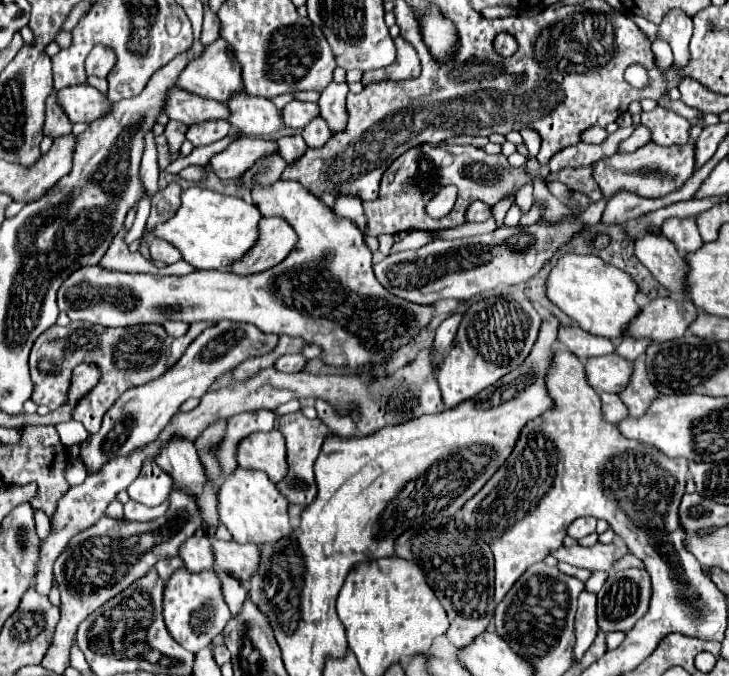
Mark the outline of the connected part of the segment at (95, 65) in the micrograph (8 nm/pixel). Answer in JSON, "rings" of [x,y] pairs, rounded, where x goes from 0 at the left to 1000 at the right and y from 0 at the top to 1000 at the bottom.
{"rings":[[[130,68],[119,89],[117,89],[117,104],[119,104],[119,112],[133,112],[133,115],[147,115],[150,112],[150,104],[155,104],[155,98],[160,95],[158,89],[158,80],[152,71],[147,68]]]}

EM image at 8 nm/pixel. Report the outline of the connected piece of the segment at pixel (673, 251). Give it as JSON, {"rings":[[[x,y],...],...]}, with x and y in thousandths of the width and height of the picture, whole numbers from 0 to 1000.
{"rings":[[[888,343],[871,355],[871,379],[904,420],[920,432],[940,435],[940,388],[923,358],[907,346]]]}

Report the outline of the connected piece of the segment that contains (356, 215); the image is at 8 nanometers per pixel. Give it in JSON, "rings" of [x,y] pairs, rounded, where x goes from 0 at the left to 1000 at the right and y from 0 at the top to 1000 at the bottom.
{"rings":[[[468,290],[460,299],[460,317],[468,322],[479,322],[481,328],[490,328],[490,337],[501,343],[501,314],[498,314],[498,302],[492,293],[481,293],[481,290]]]}

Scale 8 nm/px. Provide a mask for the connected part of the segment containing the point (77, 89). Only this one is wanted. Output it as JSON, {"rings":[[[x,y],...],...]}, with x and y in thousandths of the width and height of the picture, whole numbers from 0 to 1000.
{"rings":[[[106,124],[106,127],[78,133],[78,154],[86,160],[86,166],[100,183],[128,180],[130,175],[141,172],[152,157],[147,142],[136,139],[122,124]]]}

